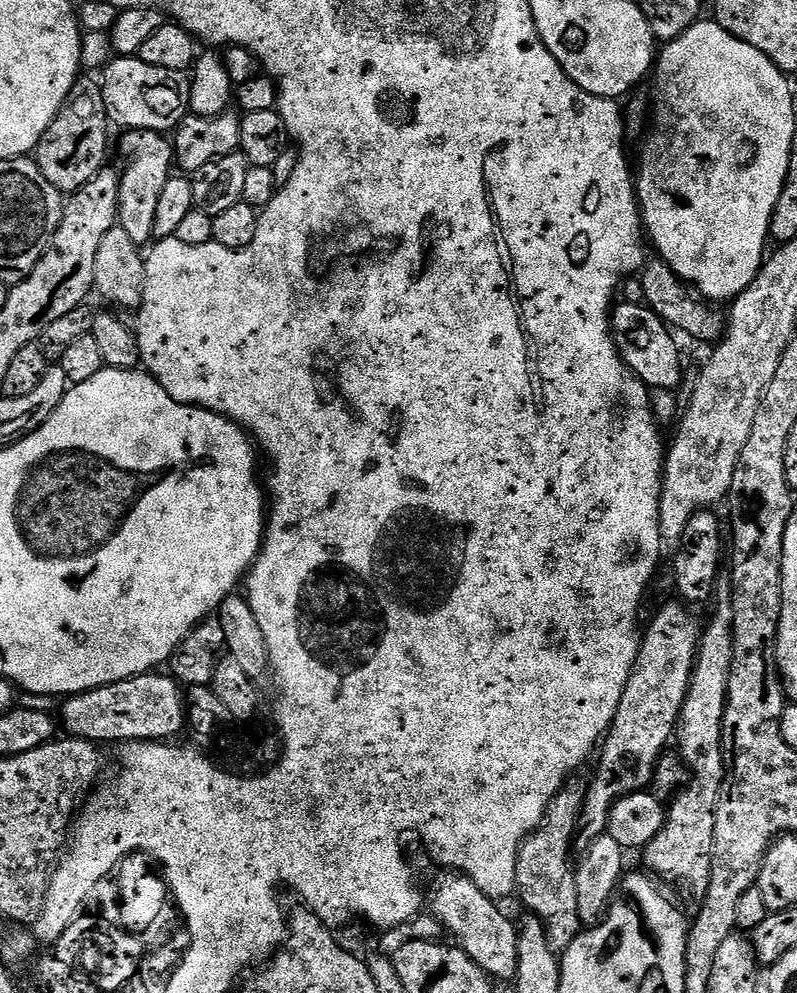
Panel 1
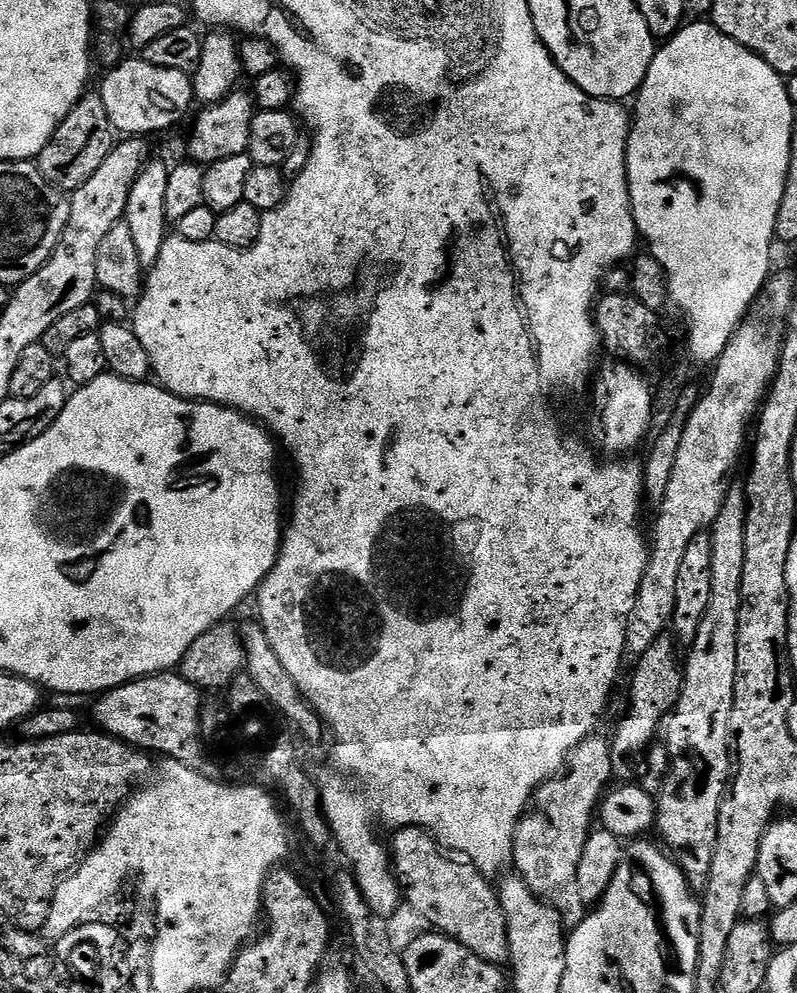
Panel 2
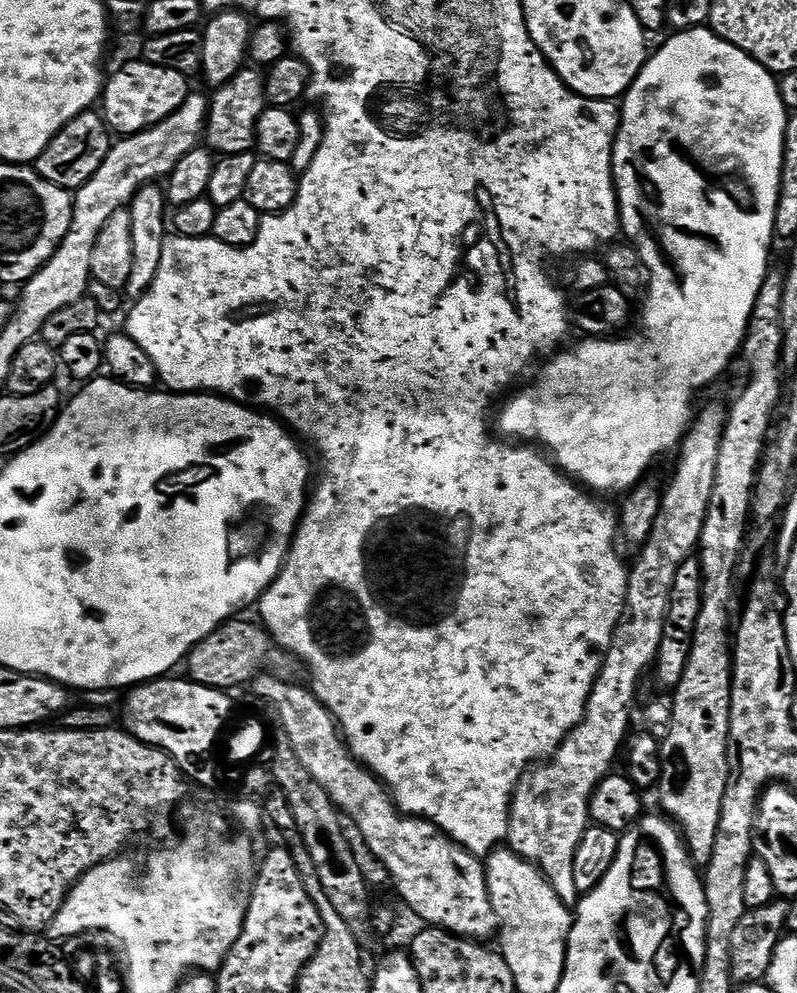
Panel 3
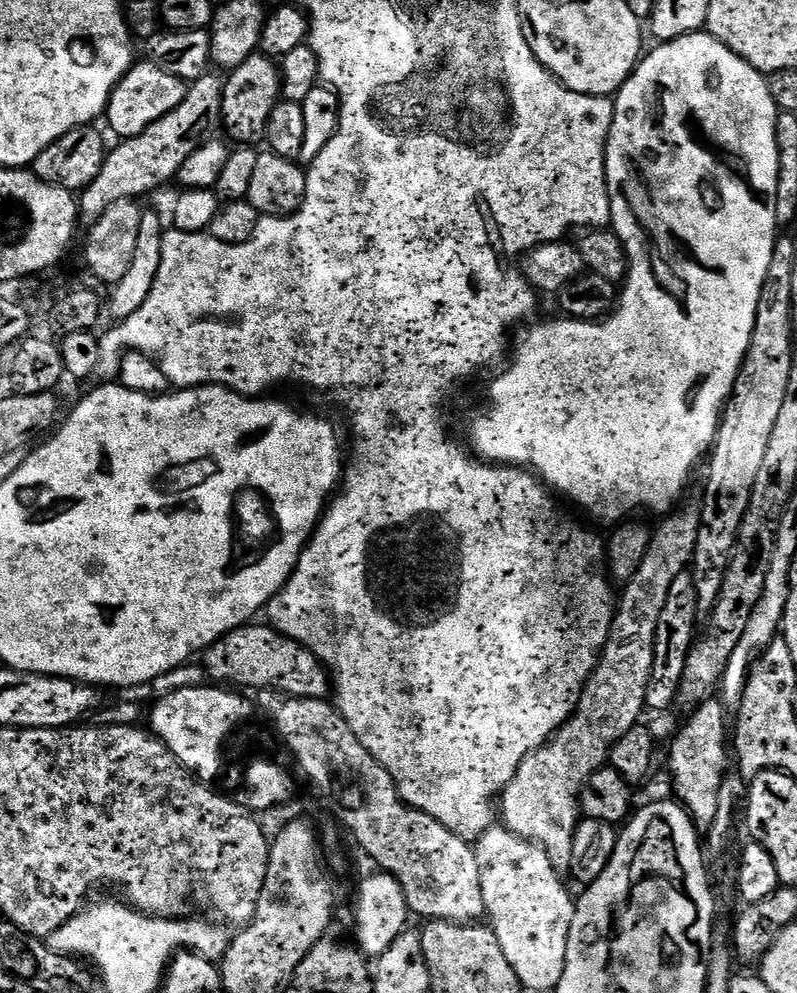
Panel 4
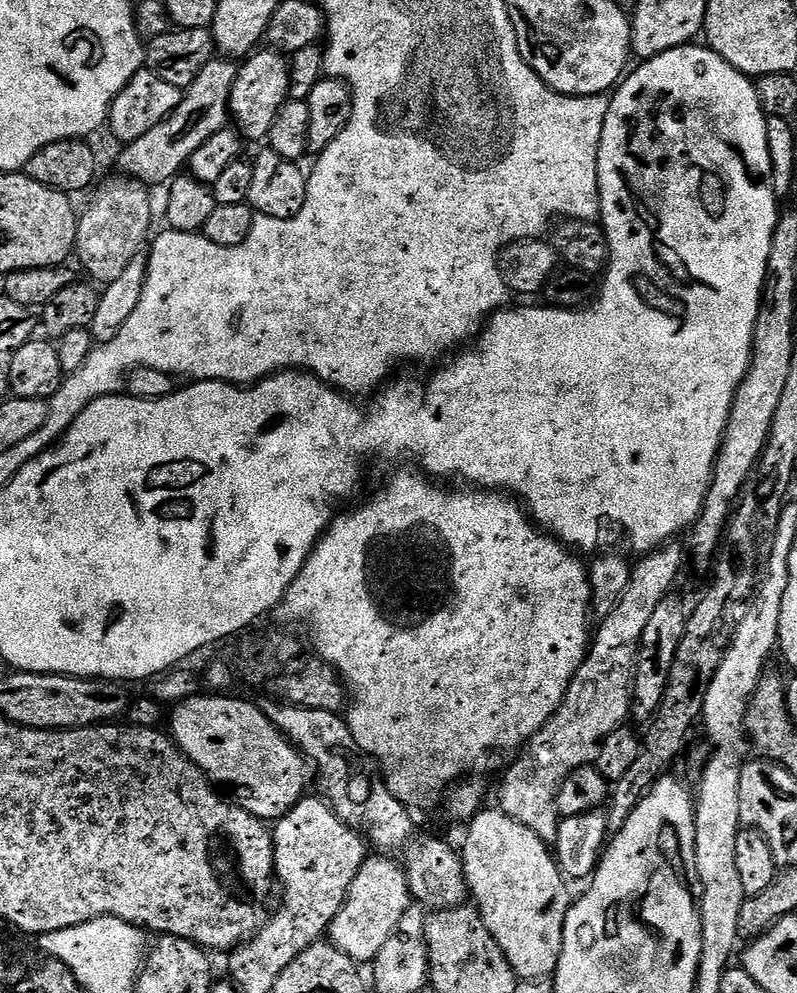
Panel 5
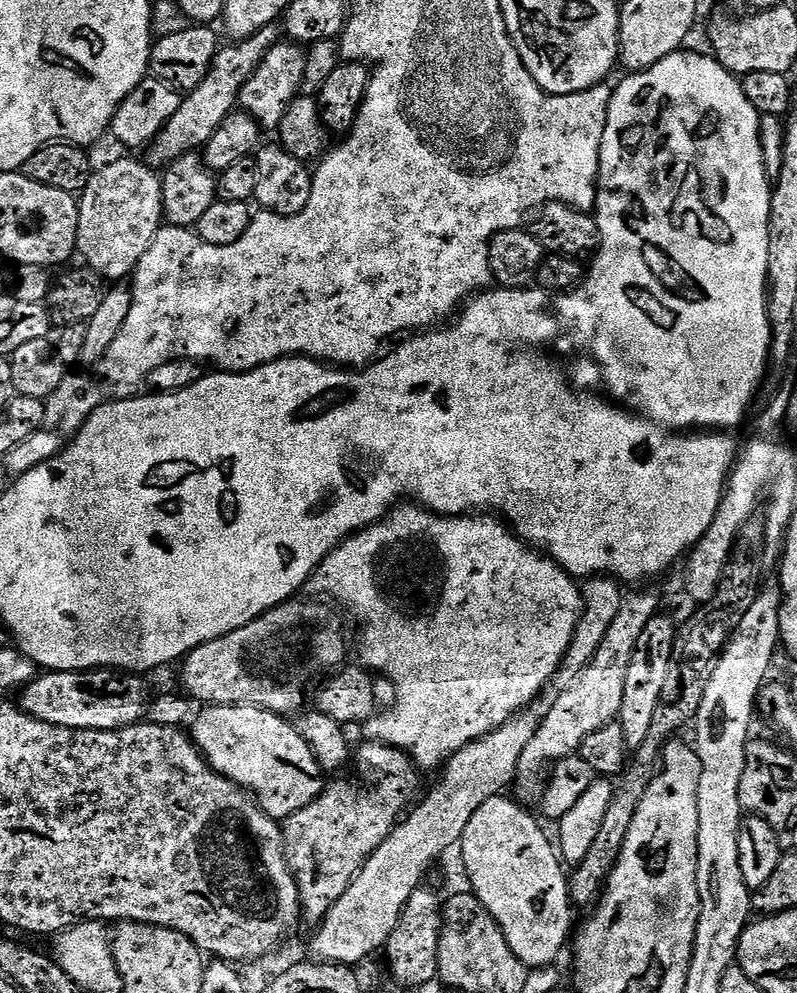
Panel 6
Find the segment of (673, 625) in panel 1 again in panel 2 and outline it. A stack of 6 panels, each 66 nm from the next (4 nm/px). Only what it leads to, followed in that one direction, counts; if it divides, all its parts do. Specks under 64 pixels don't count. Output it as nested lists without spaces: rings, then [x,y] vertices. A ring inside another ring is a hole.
[[[668,638],[654,641],[635,661],[637,664],[632,672],[632,685],[628,688],[628,709],[616,728],[616,734],[610,738],[612,775],[617,781],[632,782],[637,779],[645,757],[657,739],[658,729],[665,723],[680,696],[680,687],[684,681],[682,664],[679,659],[676,661],[677,645],[671,639],[666,639]]]

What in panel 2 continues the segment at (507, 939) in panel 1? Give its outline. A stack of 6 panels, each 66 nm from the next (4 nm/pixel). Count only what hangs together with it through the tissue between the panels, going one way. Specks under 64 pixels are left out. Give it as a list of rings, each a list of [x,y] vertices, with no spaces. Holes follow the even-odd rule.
[[[402,828],[391,835],[392,870],[406,904],[435,931],[462,942],[466,950],[486,962],[503,965],[509,959],[507,918],[500,908],[497,889],[488,885],[489,877],[471,862],[453,858],[423,828]]]

